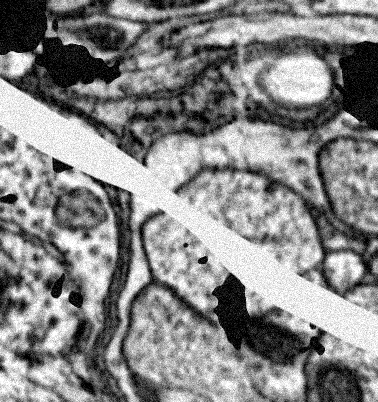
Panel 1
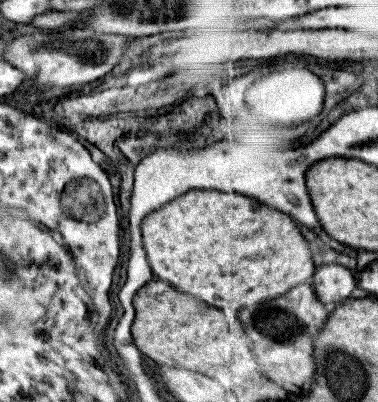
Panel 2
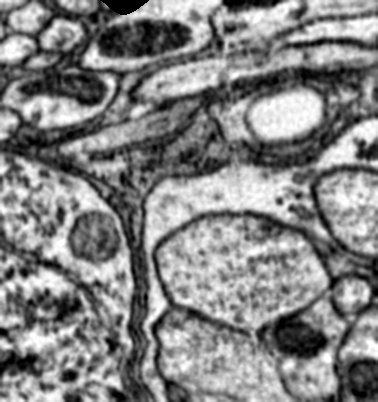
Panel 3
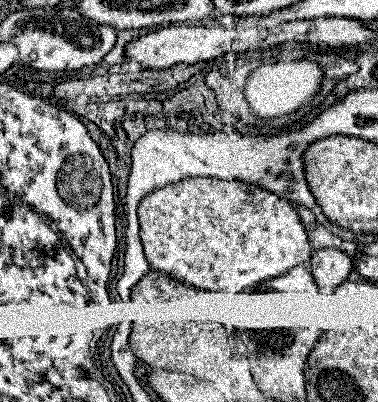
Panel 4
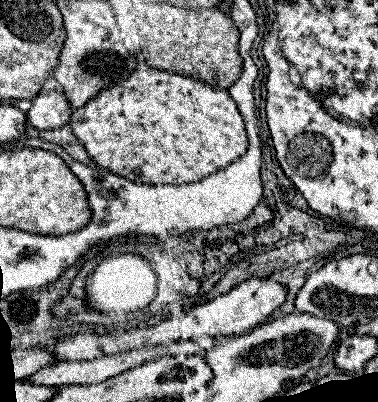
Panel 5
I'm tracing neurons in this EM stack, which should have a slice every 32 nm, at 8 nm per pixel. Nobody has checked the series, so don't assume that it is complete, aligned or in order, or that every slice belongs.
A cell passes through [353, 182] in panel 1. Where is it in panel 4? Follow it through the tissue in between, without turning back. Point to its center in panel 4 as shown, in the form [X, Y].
[359, 185]

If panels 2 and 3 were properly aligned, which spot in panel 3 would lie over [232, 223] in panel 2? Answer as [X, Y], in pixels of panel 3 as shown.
[247, 244]

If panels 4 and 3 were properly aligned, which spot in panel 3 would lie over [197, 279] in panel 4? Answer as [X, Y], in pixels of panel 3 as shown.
[219, 316]

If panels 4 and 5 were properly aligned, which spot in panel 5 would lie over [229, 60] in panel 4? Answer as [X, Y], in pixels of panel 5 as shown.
[177, 309]

